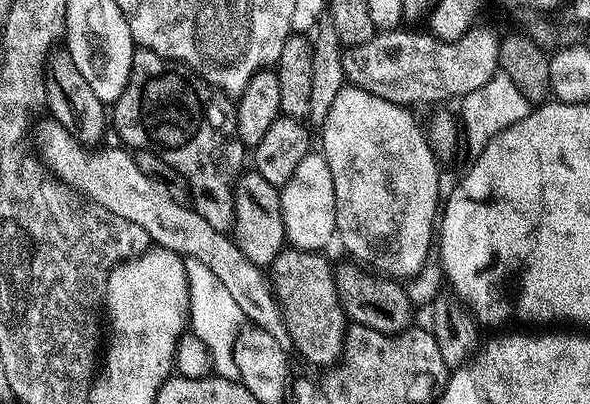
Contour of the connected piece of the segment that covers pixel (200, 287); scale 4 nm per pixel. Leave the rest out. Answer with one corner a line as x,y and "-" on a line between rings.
194,257
184,258
185,274
189,284
189,324
192,336
198,337
209,349
213,359
212,372
219,377
232,381
239,378
239,367
235,367
235,347
246,324
243,311
239,311
239,303
231,299
227,287
212,273
204,263
199,263

